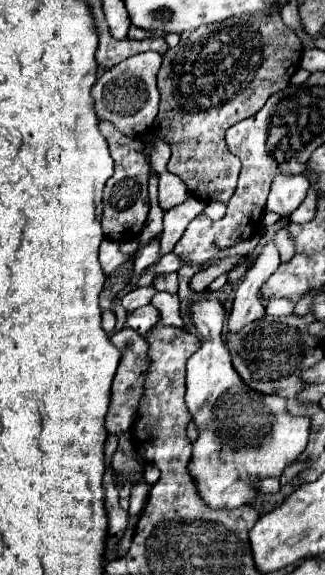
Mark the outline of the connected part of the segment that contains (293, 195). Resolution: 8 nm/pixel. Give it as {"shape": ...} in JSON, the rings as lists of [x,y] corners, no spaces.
{"shape":[[[277,174],[267,198],[267,210],[277,212],[279,216],[291,214],[305,200],[307,188],[307,174]]]}

